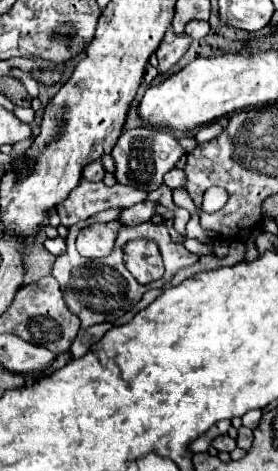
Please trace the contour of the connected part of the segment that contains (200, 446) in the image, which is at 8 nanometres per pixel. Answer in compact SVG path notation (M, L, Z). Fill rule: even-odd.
M217 426L209 428L209 432L205 432L203 436L199 436L197 440L193 440L193 442L191 442L191 452L193 452L193 454L197 454L197 452L207 452L209 442L211 442L215 436L219 436L219 428L217 428Z

